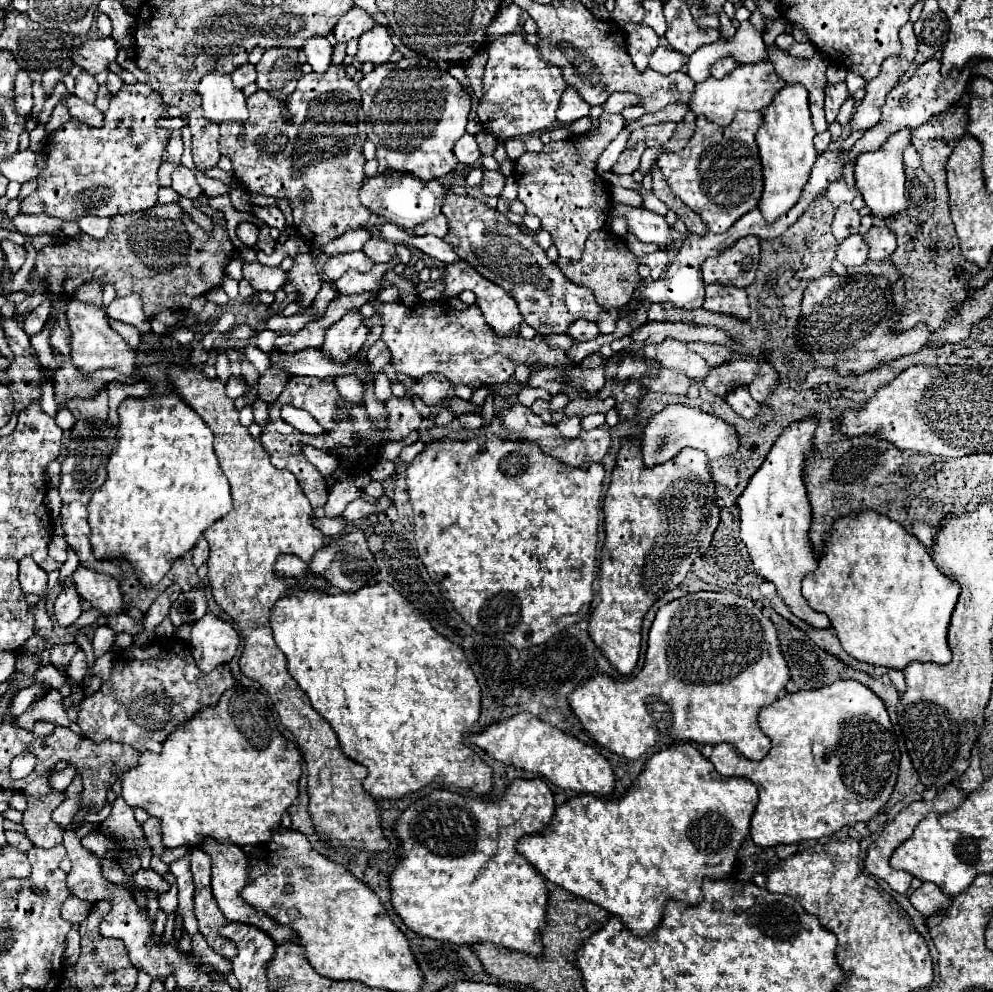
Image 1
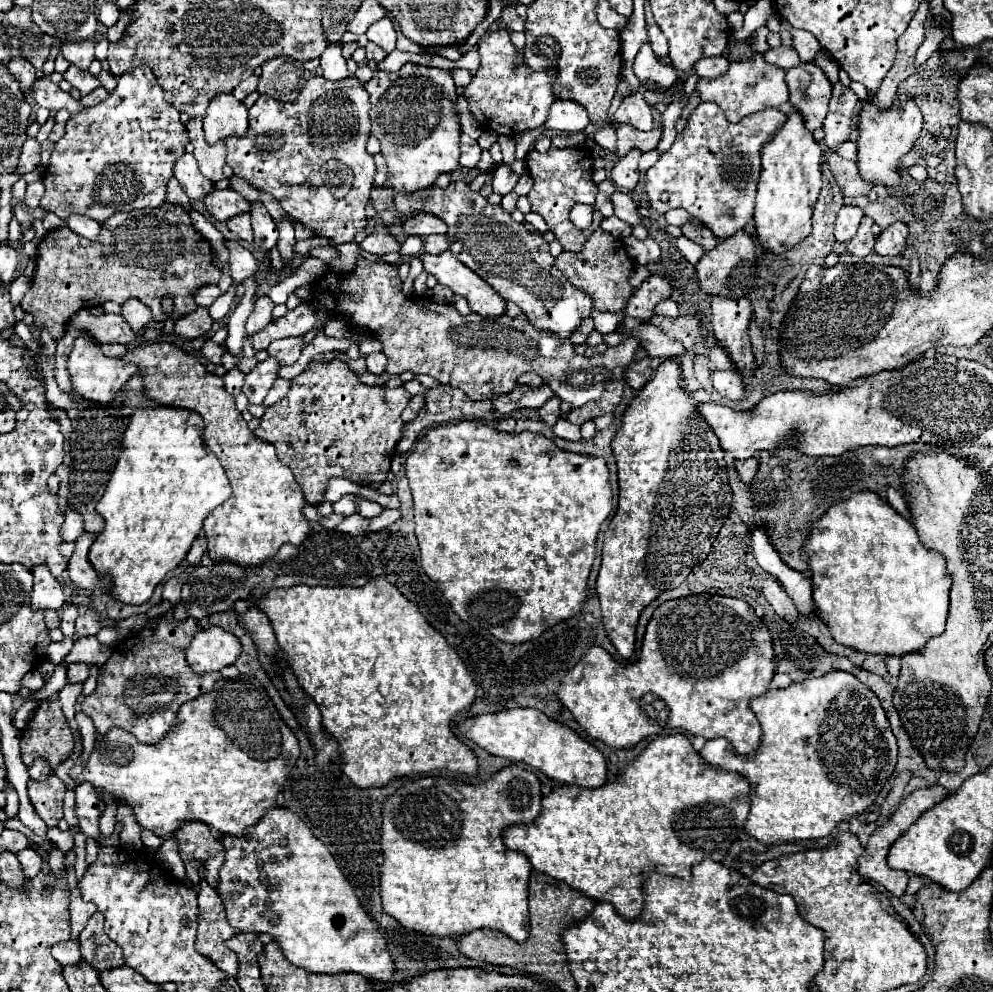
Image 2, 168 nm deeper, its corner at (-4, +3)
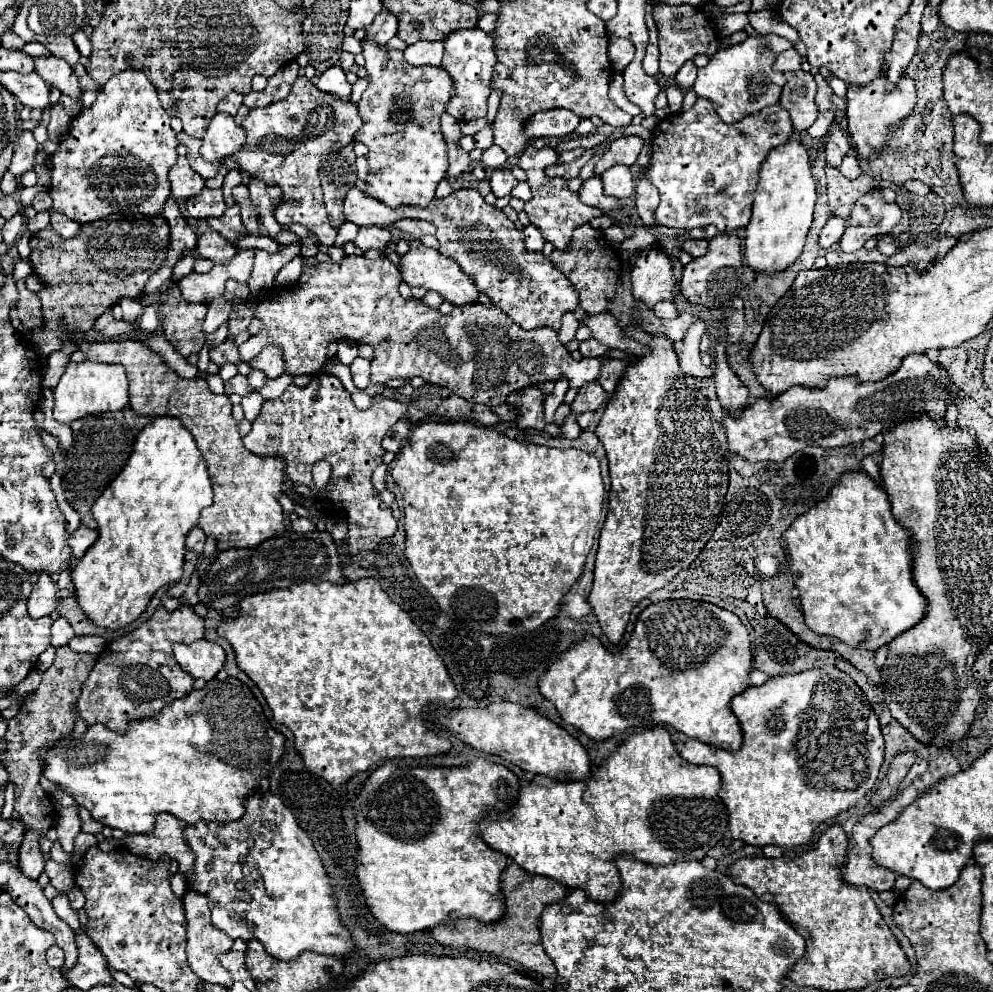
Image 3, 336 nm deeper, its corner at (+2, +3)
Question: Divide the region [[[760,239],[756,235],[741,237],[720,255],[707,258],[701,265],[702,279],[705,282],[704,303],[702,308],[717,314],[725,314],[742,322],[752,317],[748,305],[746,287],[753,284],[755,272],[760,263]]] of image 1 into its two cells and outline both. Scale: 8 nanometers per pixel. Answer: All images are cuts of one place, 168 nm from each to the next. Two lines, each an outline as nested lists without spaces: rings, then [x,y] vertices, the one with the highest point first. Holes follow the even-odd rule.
[[[741,237],[720,255],[707,258],[701,265],[705,286],[719,284],[746,289],[753,284],[760,263],[760,239]]]
[[[707,285],[702,308],[740,319],[742,322],[747,322],[752,317],[746,289],[738,287]]]

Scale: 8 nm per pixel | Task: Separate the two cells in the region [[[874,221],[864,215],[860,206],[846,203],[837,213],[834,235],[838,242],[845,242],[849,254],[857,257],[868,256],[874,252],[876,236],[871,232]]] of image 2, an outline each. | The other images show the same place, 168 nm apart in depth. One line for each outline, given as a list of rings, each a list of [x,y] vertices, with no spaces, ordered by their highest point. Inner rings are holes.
[[[846,203],[837,213],[834,223],[834,235],[838,242],[849,242],[855,234],[863,219],[864,211],[860,206]]]
[[[867,215],[863,216],[859,228],[857,229],[857,234],[855,234],[849,242],[846,242],[846,250],[849,254],[864,257],[874,252],[876,236],[871,232],[873,224],[874,221],[871,217]]]

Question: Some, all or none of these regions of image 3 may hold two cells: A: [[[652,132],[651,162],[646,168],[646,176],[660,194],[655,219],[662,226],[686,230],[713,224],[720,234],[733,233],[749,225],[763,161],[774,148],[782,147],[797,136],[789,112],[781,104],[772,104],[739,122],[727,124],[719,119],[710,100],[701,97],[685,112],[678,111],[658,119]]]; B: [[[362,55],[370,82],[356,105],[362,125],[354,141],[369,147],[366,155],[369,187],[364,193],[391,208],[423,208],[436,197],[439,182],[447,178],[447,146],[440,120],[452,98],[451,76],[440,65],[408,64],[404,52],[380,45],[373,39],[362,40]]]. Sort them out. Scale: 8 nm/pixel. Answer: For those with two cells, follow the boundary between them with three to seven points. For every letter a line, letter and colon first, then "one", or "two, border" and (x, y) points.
A: one
B: one

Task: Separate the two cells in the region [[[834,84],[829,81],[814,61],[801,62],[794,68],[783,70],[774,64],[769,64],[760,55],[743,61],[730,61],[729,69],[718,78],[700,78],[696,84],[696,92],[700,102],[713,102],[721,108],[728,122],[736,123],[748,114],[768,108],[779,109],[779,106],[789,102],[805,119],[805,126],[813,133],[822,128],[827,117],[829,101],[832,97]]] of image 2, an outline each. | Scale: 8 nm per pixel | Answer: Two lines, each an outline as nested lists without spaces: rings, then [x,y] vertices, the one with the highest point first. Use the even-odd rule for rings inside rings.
[[[760,55],[743,61],[730,61],[729,69],[718,78],[700,78],[696,84],[696,92],[700,102],[713,102],[721,108],[728,122],[736,123],[748,114],[768,108],[779,109],[779,106],[789,100],[789,90],[786,83],[786,70],[774,64],[769,64]]]
[[[814,61],[801,62],[786,71],[789,102],[805,119],[805,126],[813,133],[822,128],[827,117],[834,84]]]

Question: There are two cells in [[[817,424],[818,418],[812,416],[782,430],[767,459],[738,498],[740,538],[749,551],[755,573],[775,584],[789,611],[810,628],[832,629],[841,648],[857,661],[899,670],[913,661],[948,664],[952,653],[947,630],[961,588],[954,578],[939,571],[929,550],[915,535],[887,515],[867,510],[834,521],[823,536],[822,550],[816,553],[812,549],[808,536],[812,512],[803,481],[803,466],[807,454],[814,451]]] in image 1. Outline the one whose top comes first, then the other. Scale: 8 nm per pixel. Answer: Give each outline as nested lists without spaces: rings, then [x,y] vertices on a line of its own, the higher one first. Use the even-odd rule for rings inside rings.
[[[812,416],[793,422],[782,430],[761,468],[751,476],[737,504],[740,508],[740,538],[749,551],[755,573],[765,581],[775,584],[777,594],[783,598],[785,605],[795,617],[802,619],[810,625],[810,628],[831,629],[829,618],[824,613],[811,608],[802,594],[803,578],[817,567],[819,556],[819,553],[814,552],[809,541],[812,512],[803,481],[804,461],[807,454],[814,451],[813,440],[817,424],[818,418]]]
[[[867,510],[834,521],[823,540],[817,567],[803,578],[802,594],[811,608],[829,618],[831,629],[848,655],[857,661],[899,670],[913,661],[949,663],[952,653],[947,630],[961,588],[954,578],[939,571],[929,550],[915,535],[887,515]]]

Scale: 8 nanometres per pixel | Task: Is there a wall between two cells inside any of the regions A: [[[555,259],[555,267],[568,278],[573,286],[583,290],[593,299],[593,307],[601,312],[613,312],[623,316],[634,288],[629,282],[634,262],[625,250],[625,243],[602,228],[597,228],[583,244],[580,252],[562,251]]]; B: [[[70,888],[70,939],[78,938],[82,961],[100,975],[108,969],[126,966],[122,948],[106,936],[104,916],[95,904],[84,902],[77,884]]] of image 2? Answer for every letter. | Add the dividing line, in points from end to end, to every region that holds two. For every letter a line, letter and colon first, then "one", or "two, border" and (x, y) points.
A: one
B: two, border (98, 911), (88, 919), (78, 937)

